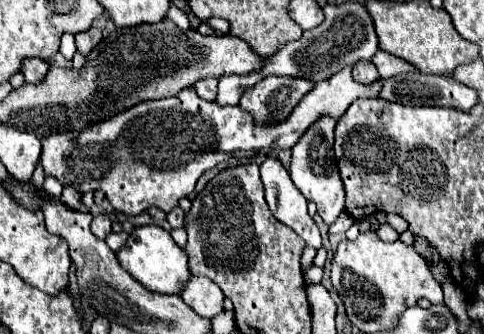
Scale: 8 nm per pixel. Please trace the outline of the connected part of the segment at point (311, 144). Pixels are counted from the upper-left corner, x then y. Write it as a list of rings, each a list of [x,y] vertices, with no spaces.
[[[322,117],[322,121],[318,121],[318,125],[312,125],[302,139],[298,141],[298,145],[292,147],[292,163],[290,163],[290,179],[294,181],[294,185],[298,187],[298,191],[308,199],[314,201],[318,207],[318,215],[324,219],[326,225],[332,225],[340,213],[344,213],[346,209],[346,193],[344,193],[344,185],[342,185],[342,177],[336,165],[336,157],[334,157],[334,121],[330,121],[330,117]]]

